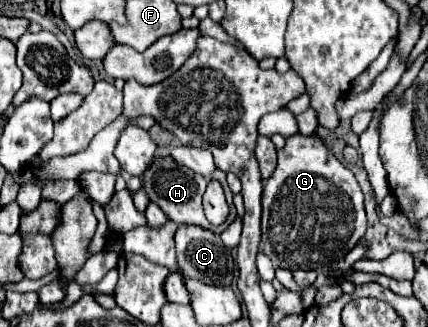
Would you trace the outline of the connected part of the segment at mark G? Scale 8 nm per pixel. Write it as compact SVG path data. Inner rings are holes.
M300 133L286 137L286 145L278 149L278 165L266 181L262 193L262 251L276 267L290 271L312 269L320 273L320 269L326 269L334 261L346 257L346 253L366 233L366 213L362 201L364 195L354 173L340 163L318 137L306 137Z

